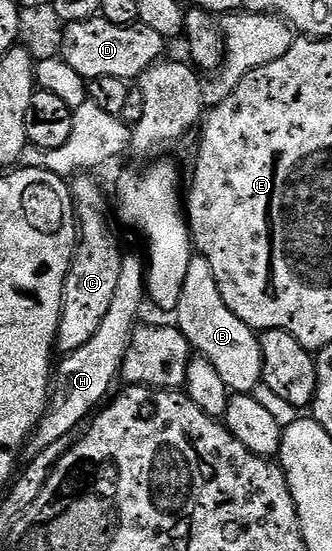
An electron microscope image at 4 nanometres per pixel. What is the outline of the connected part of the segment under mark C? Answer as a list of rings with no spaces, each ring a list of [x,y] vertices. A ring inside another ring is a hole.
[[[79,173],[70,182],[74,213],[78,221],[78,242],[67,279],[64,280],[60,327],[57,329],[56,348],[65,355],[74,353],[89,343],[96,331],[99,331],[103,316],[107,315],[107,310],[111,307],[125,256],[107,221],[107,199],[92,177],[94,176],[89,173]]]

